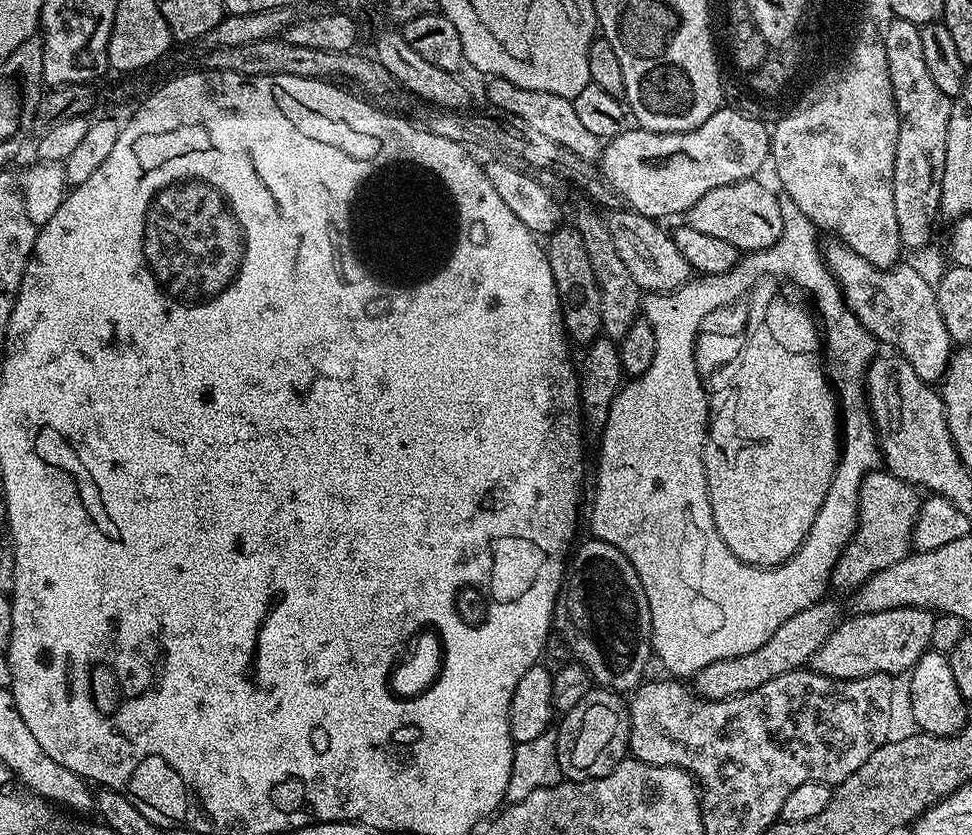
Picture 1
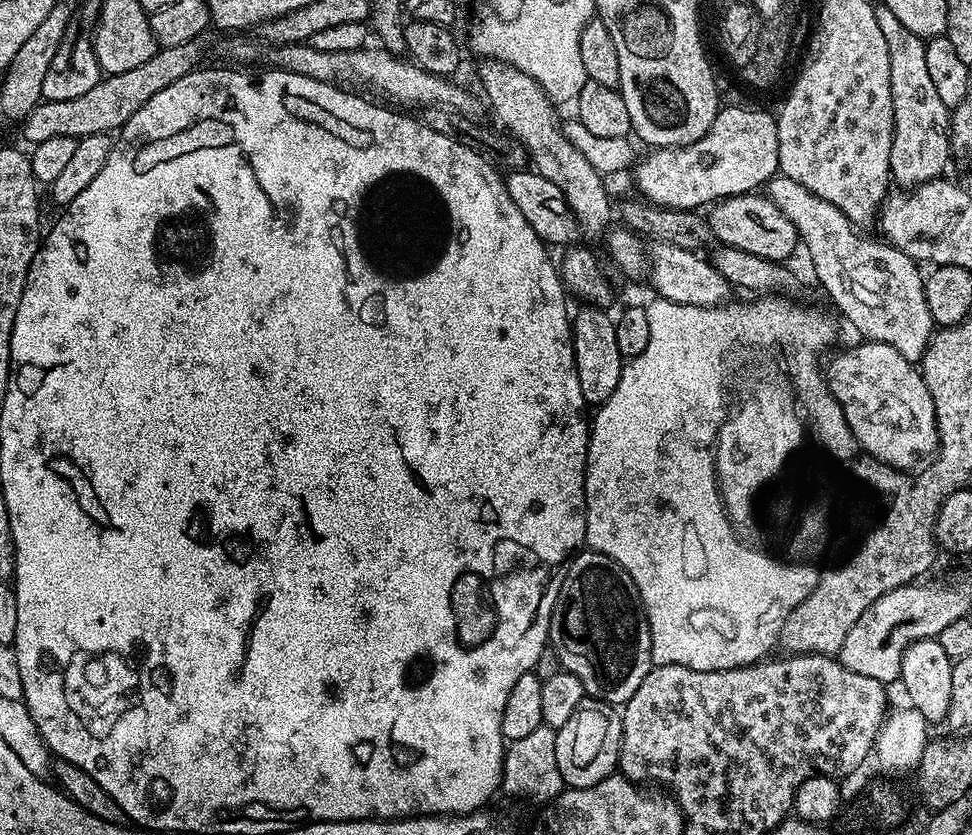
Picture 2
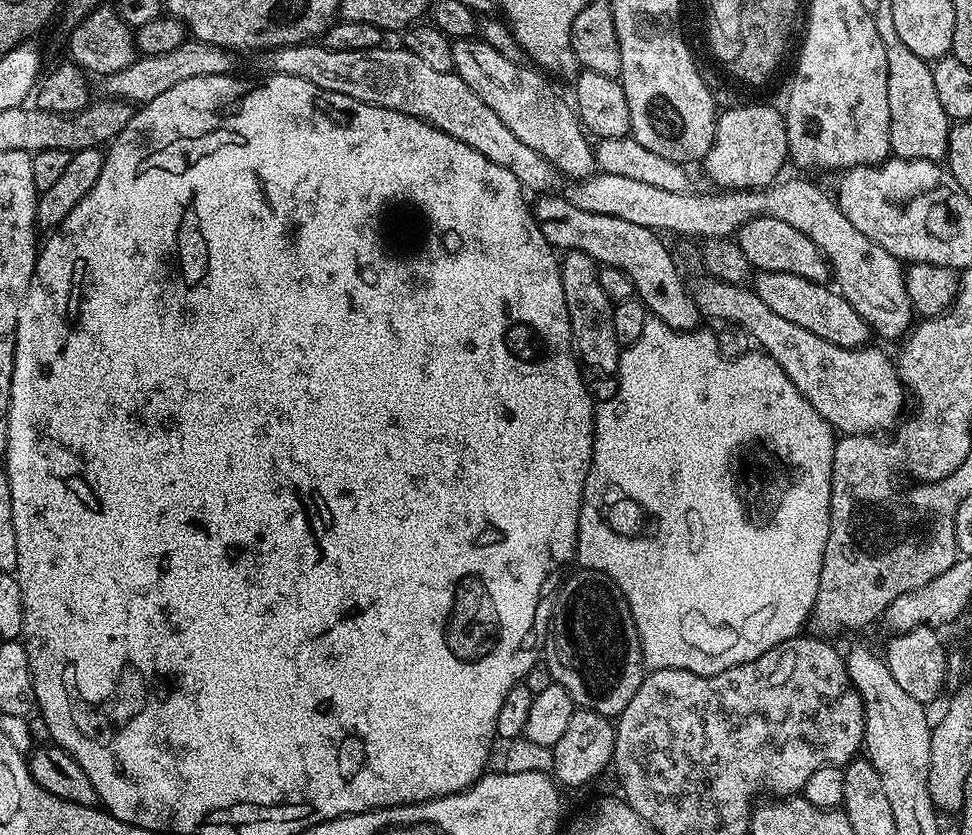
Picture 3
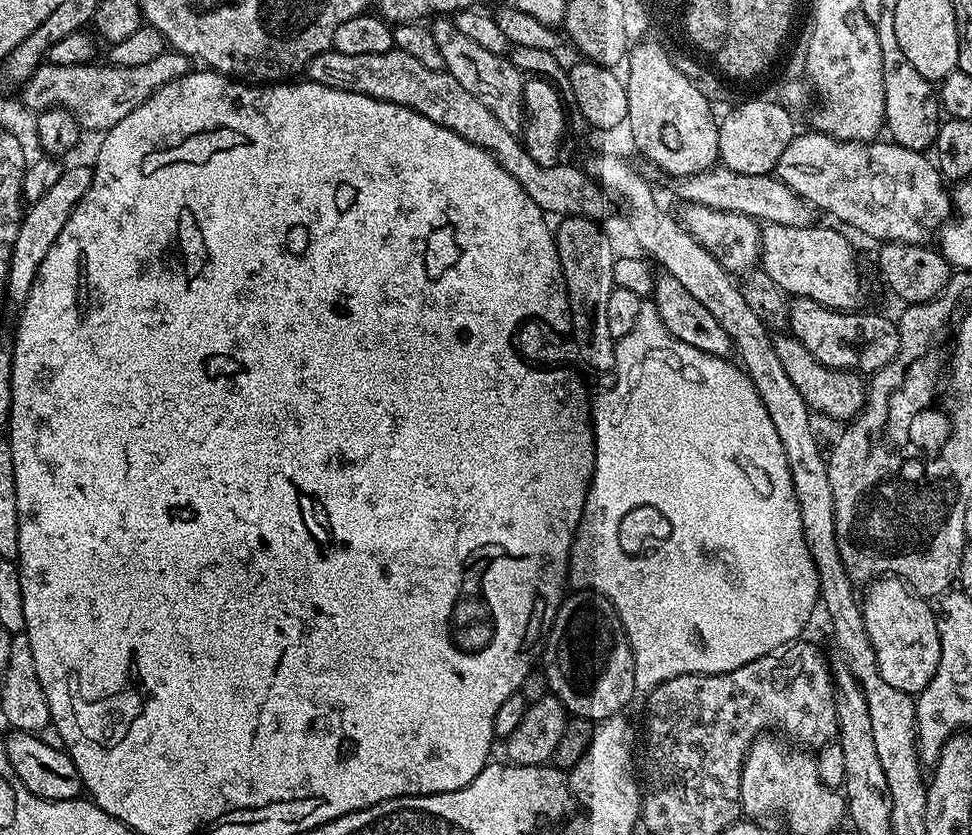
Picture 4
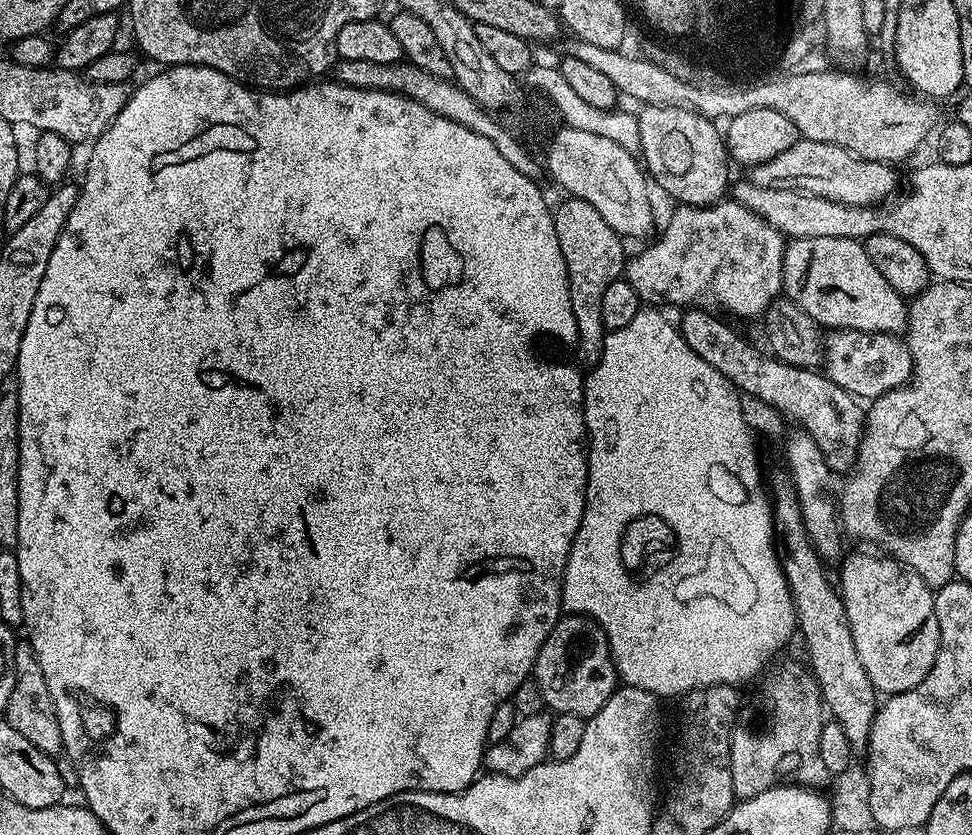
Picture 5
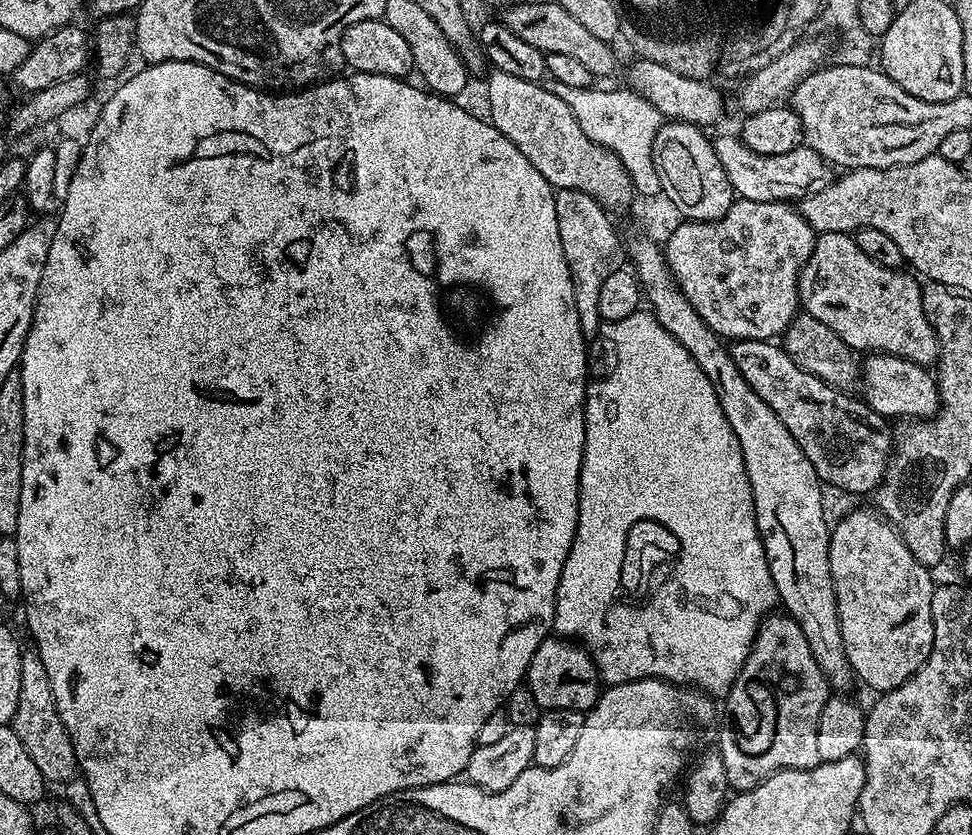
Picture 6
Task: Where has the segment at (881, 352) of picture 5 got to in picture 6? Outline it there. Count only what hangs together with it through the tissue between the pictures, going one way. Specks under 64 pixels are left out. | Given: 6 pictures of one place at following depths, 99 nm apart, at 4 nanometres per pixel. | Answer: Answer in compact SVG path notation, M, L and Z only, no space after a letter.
M868 354L862 360L862 399L872 411L885 418L904 416L909 421L926 420L936 415L940 410L940 387L936 384L935 375L925 365L915 364L901 356L885 356L883 354Z

